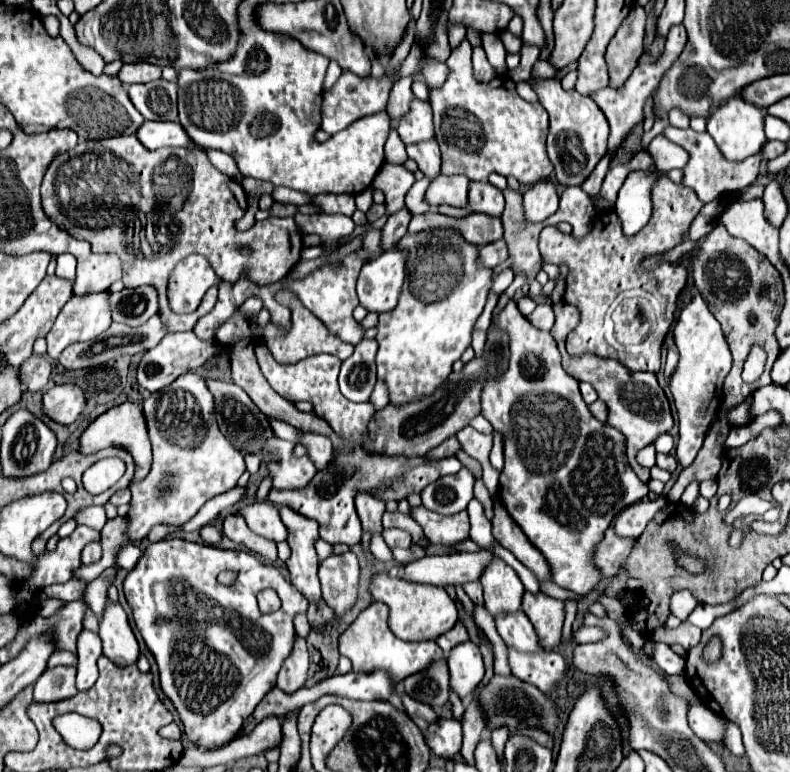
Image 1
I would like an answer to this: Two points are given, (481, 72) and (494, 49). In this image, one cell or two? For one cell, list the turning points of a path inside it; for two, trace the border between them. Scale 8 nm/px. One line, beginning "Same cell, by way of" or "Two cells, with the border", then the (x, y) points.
Two cells, with the border (482, 46), (484, 48), (484, 51), (486, 52), (490, 65), (492, 65), (492, 67), (496, 70), (497, 75)

